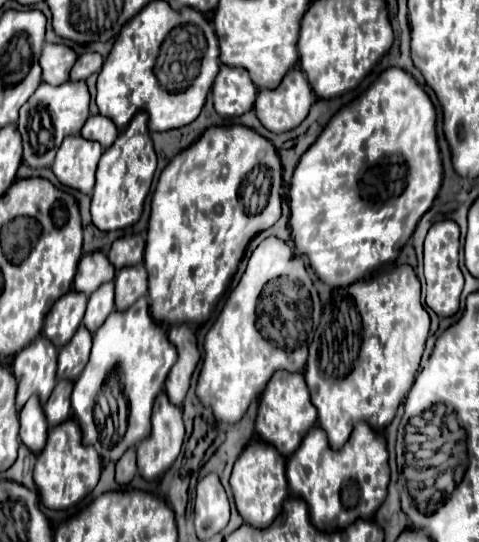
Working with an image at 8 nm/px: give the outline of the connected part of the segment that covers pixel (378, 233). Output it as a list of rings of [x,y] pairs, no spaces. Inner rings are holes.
[[[389,68],[377,78],[377,82],[359,100],[355,100],[351,106],[341,108],[329,120],[329,124],[323,128],[317,142],[301,156],[301,160],[299,160],[299,164],[293,172],[291,190],[289,190],[289,206],[291,206],[289,226],[291,226],[291,236],[293,236],[293,242],[295,242],[295,248],[309,258],[309,264],[315,270],[315,274],[319,276],[321,282],[329,284],[331,288],[345,288],[349,284],[355,284],[357,280],[363,280],[378,268],[379,264],[385,264],[385,262],[397,258],[399,250],[411,238],[417,222],[431,208],[431,204],[433,204],[433,200],[435,200],[435,196],[441,188],[443,166],[441,166],[441,154],[439,154],[439,144],[437,144],[435,122],[437,122],[435,106],[433,106],[431,98],[427,96],[427,92],[417,84],[417,80],[411,74],[407,74],[403,68]]]

